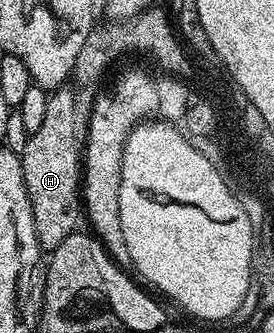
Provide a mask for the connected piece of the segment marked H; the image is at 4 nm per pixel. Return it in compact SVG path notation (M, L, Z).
M58 88L49 94L43 124L25 139L21 167L27 196L31 200L31 212L35 216L37 239L42 248L51 252L78 229L77 217L80 219L83 214L83 150L79 145L79 130L77 134L77 98L69 88Z

